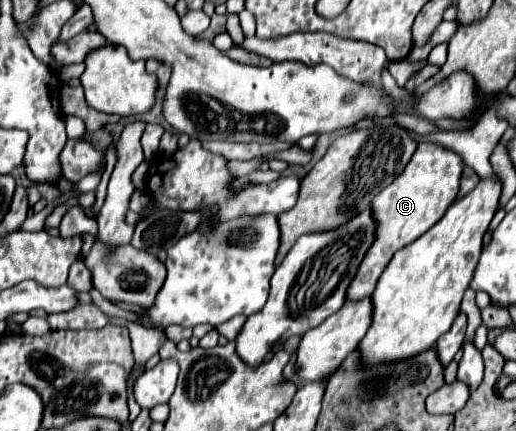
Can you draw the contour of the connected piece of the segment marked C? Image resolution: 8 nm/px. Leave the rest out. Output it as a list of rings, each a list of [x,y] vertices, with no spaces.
[[[432,142],[418,144],[404,172],[390,186],[380,190],[380,194],[376,194],[372,200],[372,220],[376,222],[376,234],[370,250],[366,252],[356,272],[356,278],[348,288],[346,294],[348,302],[358,302],[360,298],[370,296],[394,252],[420,238],[444,216],[444,212],[456,200],[460,174],[462,174],[462,158],[456,152]]]

